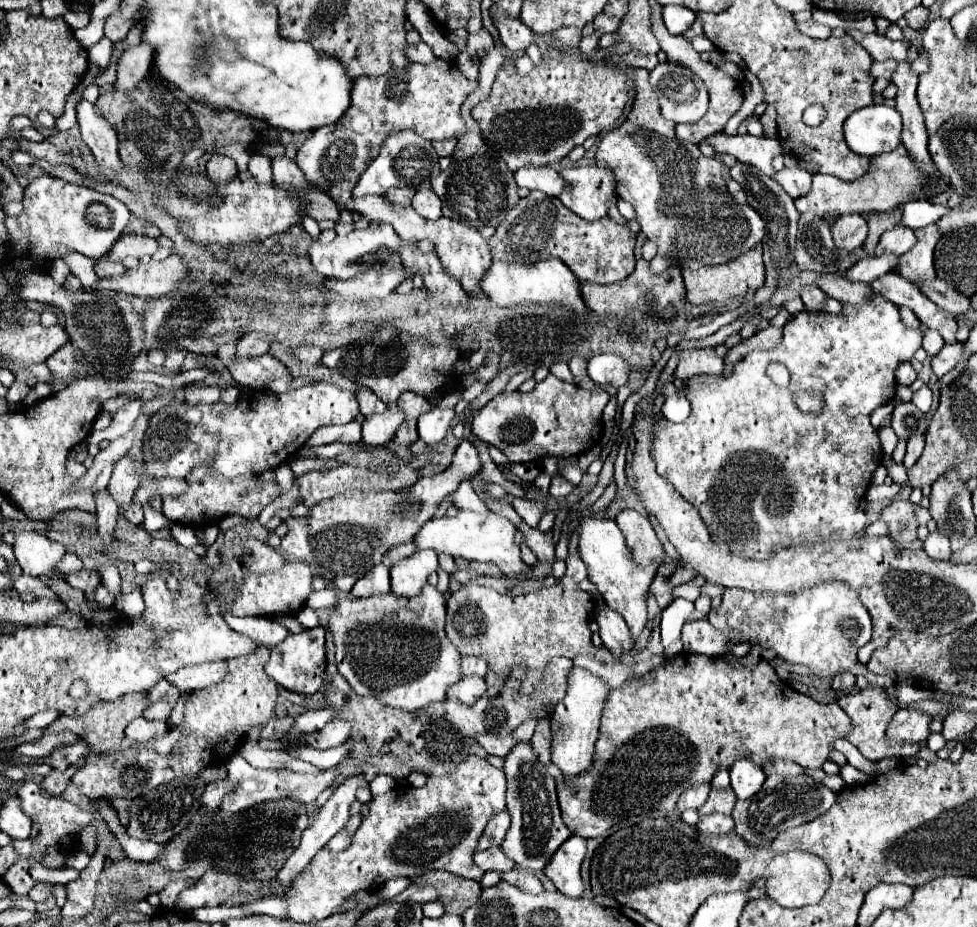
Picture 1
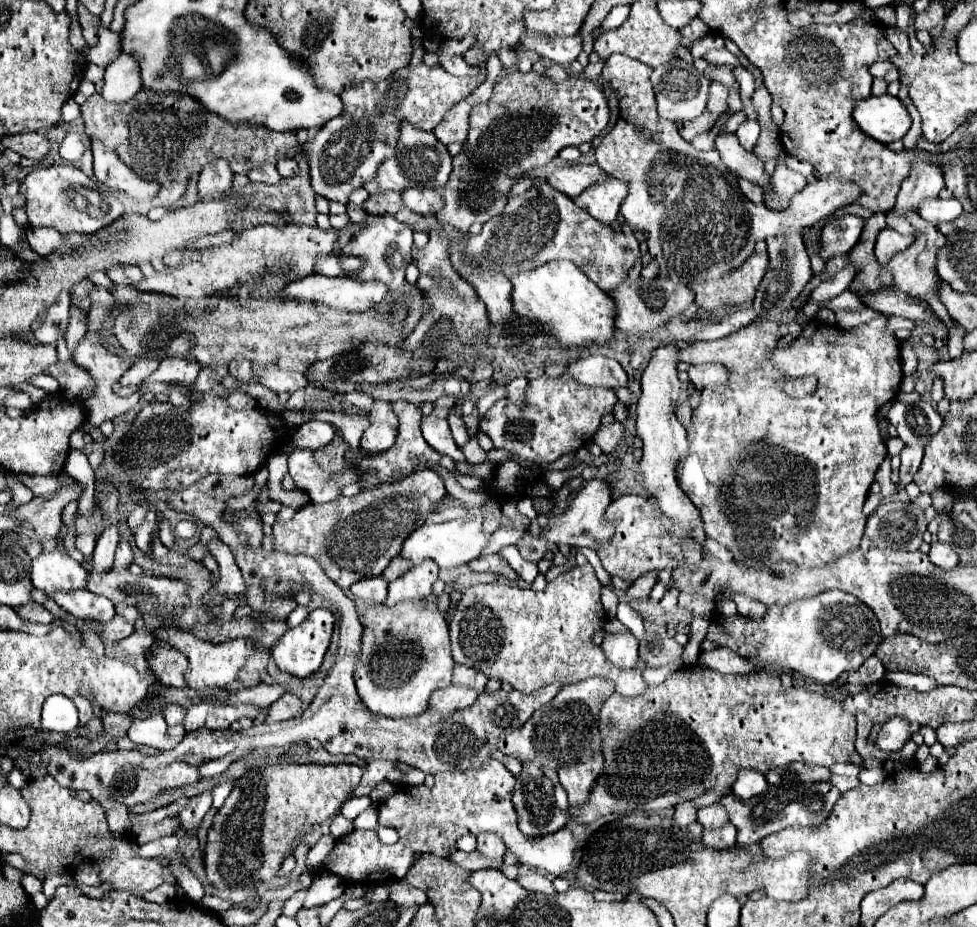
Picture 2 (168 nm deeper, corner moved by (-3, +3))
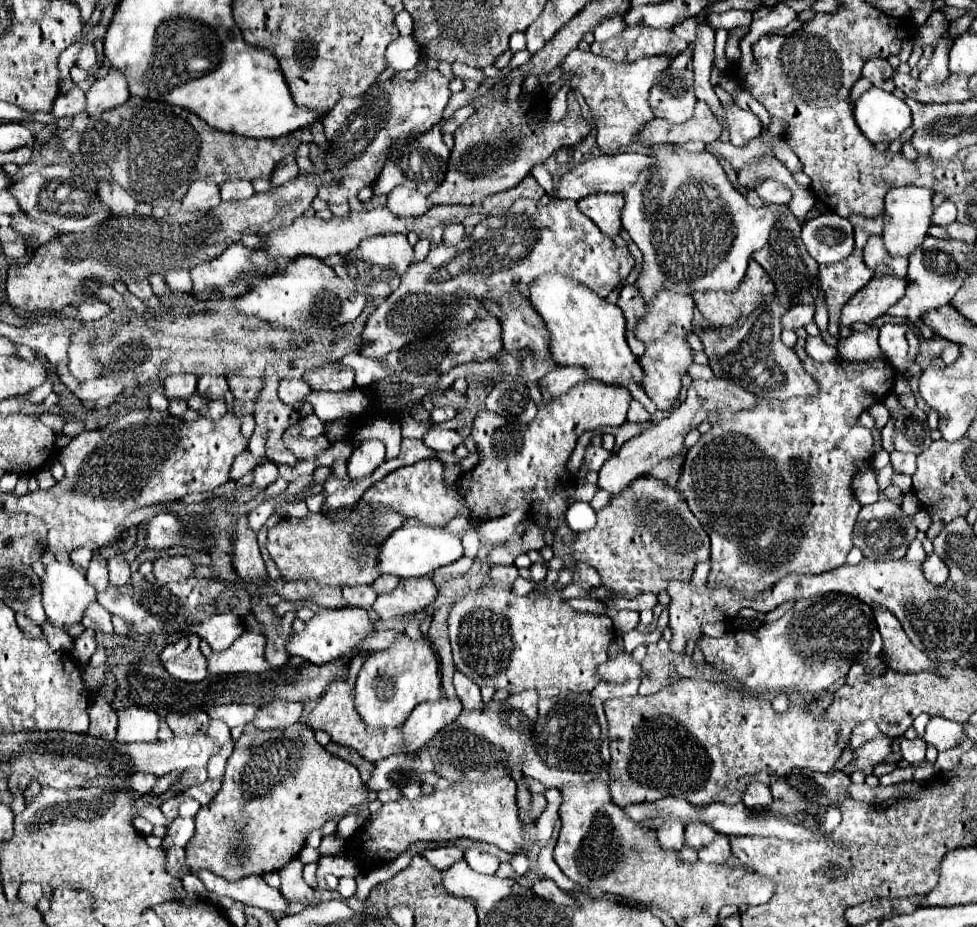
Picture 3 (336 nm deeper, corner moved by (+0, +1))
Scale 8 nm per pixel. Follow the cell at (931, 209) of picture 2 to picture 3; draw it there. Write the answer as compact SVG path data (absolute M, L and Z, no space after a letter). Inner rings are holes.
M945 200L939 208L935 208L935 212L931 216L931 224L935 224L935 226L947 226L947 224L955 222L955 218L957 218L955 204L951 200Z

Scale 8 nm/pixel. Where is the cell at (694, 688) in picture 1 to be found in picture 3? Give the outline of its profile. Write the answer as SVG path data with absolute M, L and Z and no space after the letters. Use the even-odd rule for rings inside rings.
M685 678L653 696L611 698L605 702L605 714L611 748L609 792L613 804L621 808L657 802L667 796L685 798L697 806L711 802L735 804L741 800L745 786L753 780L773 784L793 768L831 772L843 752L837 742L839 726L831 724L831 720L813 716L797 704L791 704L787 712L775 712L767 698L745 694L727 682Z

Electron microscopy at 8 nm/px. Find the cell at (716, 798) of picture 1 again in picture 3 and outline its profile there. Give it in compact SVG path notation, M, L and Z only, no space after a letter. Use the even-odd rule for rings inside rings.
M695 820L695 822L689 822L685 826L685 844L693 846L693 848L701 848L705 844L709 844L713 838L717 836L717 832L709 826L709 824L703 824L701 820Z

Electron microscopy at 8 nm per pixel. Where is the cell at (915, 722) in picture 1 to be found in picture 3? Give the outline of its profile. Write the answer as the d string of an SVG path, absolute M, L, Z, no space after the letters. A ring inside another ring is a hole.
M879 734L875 740L869 740L867 744L863 744L861 748L855 750L855 760L853 764L863 770L867 766L877 766L879 762L885 760L885 756L891 754L891 738L885 734Z

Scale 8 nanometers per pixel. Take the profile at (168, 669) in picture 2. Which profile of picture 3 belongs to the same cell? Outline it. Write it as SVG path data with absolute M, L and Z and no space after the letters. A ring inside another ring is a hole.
M191 634L189 648L181 656L177 656L175 660L163 662L163 668L173 678L179 678L183 682L201 682L207 676L207 672L205 672L207 662L205 662L205 656L199 650L199 636Z

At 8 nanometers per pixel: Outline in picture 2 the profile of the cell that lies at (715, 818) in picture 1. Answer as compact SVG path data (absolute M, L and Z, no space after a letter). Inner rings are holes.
M726 824L722 830L704 830L702 842L714 850L730 850L736 846L736 830L732 824Z

